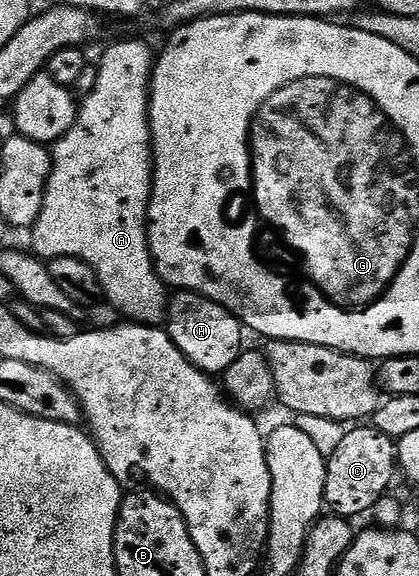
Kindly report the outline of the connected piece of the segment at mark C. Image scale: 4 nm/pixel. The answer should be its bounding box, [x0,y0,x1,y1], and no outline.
[325,426,398,518]

